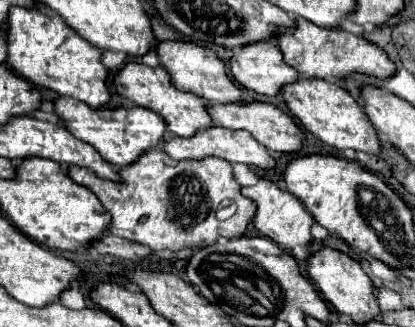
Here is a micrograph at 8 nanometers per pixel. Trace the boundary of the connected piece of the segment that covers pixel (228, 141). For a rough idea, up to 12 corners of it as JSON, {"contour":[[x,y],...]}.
{"contour":[[202,128],[164,138],[174,160],[216,156],[272,168],[274,158],[248,132]]}

